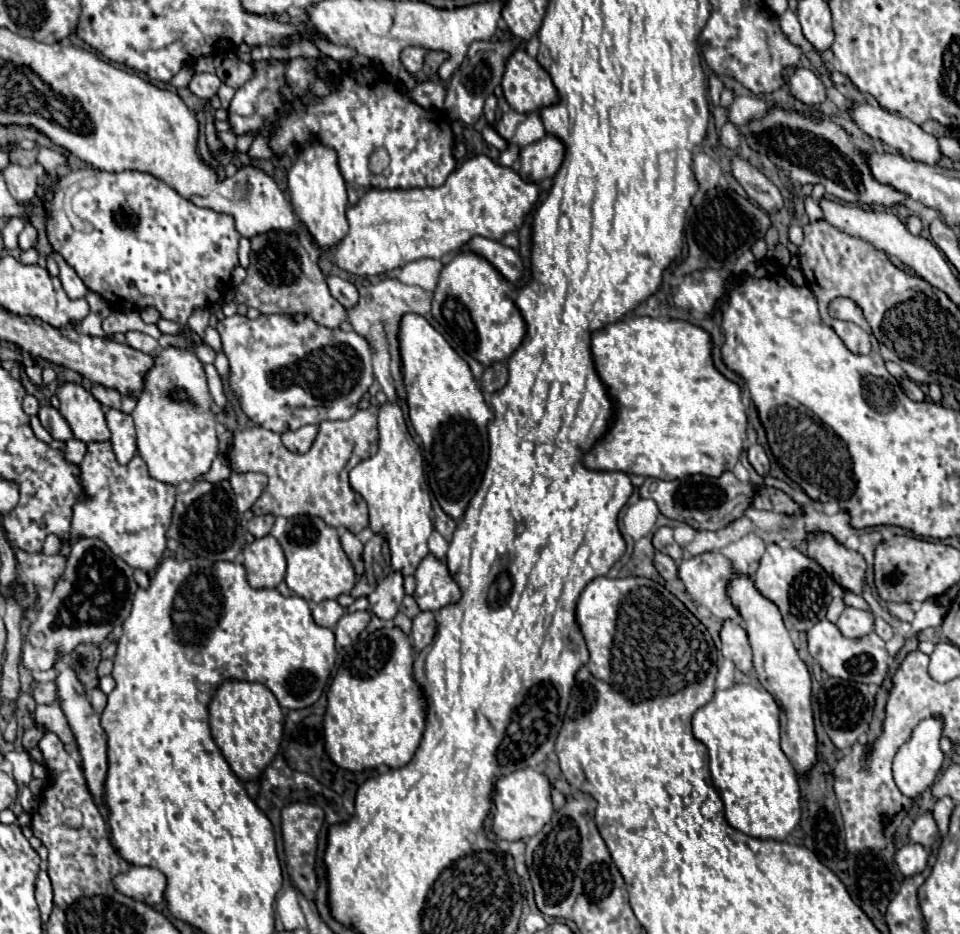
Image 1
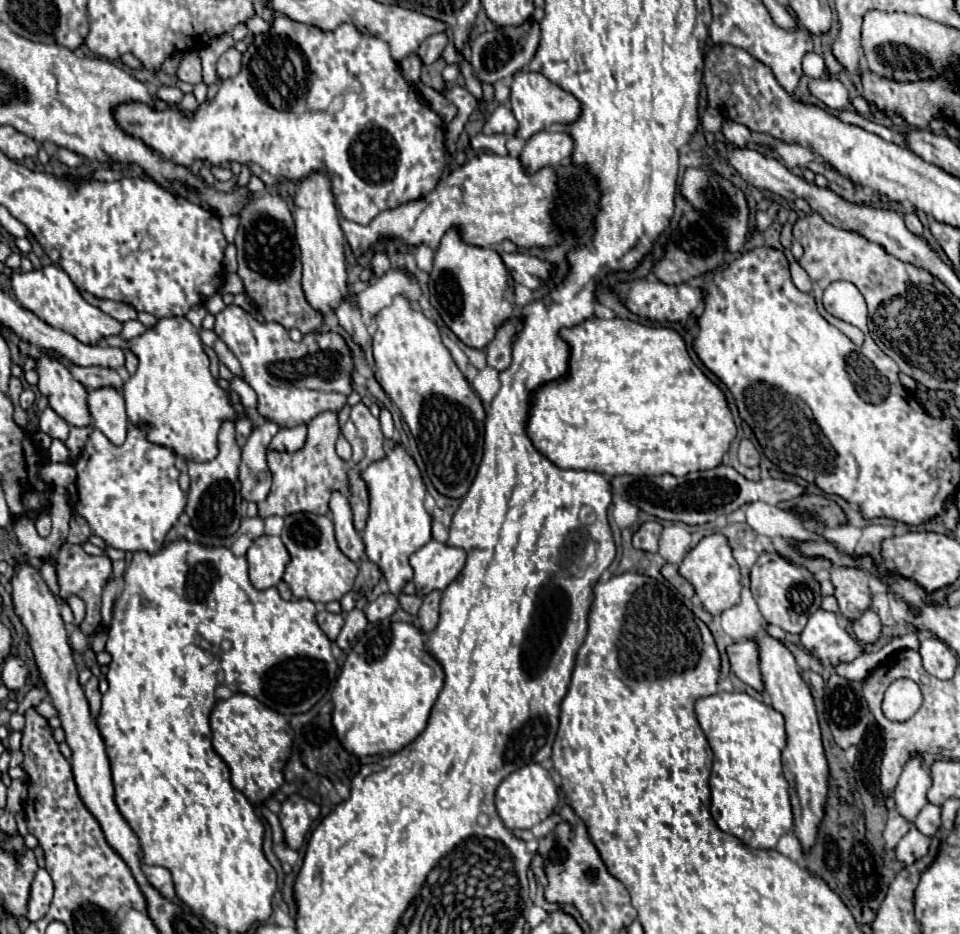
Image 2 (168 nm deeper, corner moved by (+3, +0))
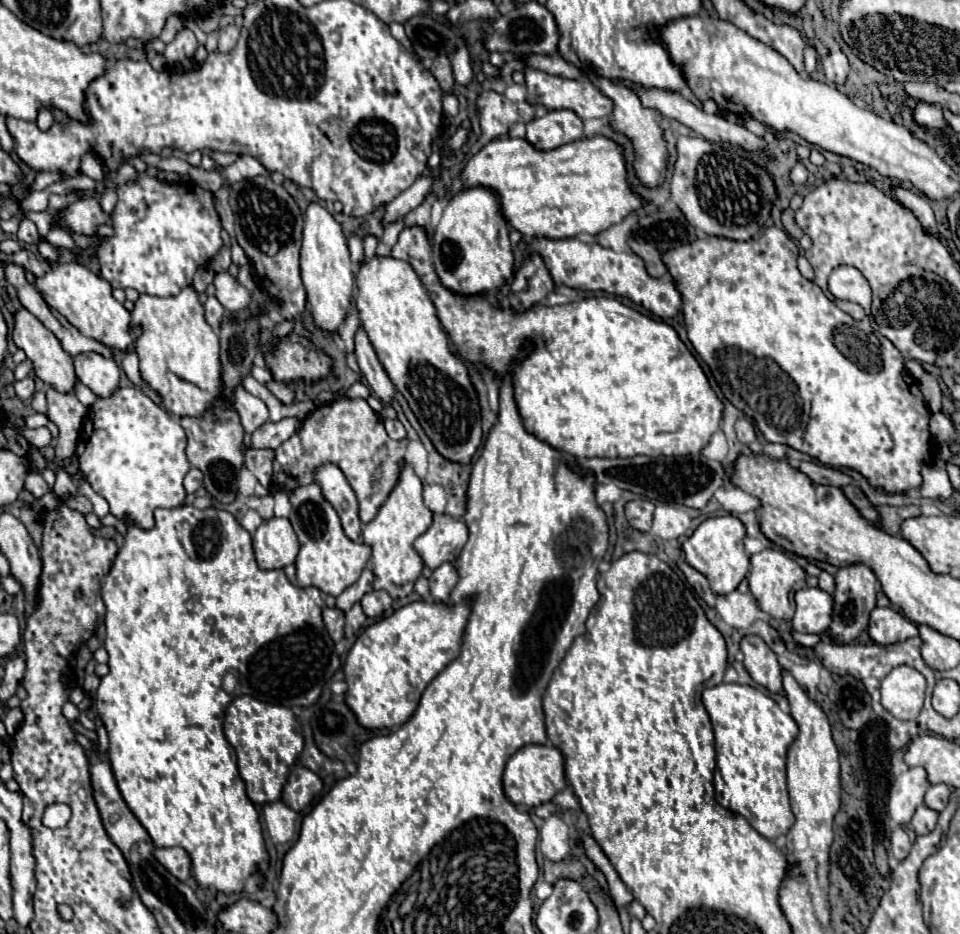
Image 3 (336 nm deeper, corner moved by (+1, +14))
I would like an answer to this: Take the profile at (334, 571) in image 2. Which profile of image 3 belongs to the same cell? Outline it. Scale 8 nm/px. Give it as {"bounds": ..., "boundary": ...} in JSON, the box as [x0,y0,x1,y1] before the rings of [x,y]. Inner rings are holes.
{"bounds":[289,483,371,597],"boundary":[[[317,483],[297,487],[295,491],[289,493],[289,501],[293,505],[289,513],[289,521],[301,543],[301,549],[295,561],[297,585],[299,587],[313,585],[321,589],[323,593],[337,597],[339,593],[343,593],[349,585],[353,585],[359,579],[361,571],[365,569],[369,561],[371,547],[365,543],[355,543],[343,533],[337,511],[323,497],[321,487]]]}

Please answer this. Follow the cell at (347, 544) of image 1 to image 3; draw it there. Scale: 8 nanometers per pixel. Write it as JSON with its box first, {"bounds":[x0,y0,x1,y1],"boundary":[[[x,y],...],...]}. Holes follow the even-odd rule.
{"bounds":[315,463,361,541],"boundary":[[[327,463],[317,471],[315,479],[319,481],[325,499],[333,505],[333,509],[341,517],[345,535],[351,541],[359,541],[361,519],[359,519],[359,511],[357,511],[357,499],[355,499],[355,493],[351,489],[349,481],[345,479],[343,471],[337,465]]]}

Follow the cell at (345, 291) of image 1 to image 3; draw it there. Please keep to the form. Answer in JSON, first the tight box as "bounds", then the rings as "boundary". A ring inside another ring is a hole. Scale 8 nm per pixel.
{"bounds":[355,325,395,403],"boundary":[[[361,325],[357,329],[357,333],[355,333],[355,355],[357,355],[359,367],[361,367],[363,375],[365,375],[371,391],[381,401],[389,403],[391,397],[393,397],[395,387],[393,387],[391,379],[387,377],[381,361],[377,359],[377,353],[375,353],[375,349],[373,349],[373,345],[371,345],[371,341],[369,341],[369,337],[367,337],[367,333],[365,333],[365,329]]]}

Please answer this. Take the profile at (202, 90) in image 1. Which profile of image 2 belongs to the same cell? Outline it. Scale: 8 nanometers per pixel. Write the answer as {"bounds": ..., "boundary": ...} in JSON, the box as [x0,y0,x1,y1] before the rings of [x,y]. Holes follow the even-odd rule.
{"bounds":[177,51,201,85],"boundary":[[[197,51],[183,53],[183,59],[181,59],[179,69],[177,69],[177,77],[181,81],[193,83],[193,85],[197,85],[201,81],[201,59],[199,59]]]}

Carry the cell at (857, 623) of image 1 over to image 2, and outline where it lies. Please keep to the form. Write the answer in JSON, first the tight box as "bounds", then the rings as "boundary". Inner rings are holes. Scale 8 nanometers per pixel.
{"bounds":[853,611,883,643],"boundary":[[[865,611],[861,615],[861,619],[853,621],[853,631],[861,643],[877,643],[881,637],[881,627],[883,625],[881,625],[877,613],[873,613],[873,611]]]}

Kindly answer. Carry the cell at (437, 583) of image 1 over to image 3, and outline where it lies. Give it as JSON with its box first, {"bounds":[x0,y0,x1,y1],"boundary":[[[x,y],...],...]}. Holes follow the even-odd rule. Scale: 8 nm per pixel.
{"bounds":[415,515,467,569],"boundary":[[[433,515],[431,527],[415,539],[415,549],[429,569],[453,563],[467,543],[467,527],[449,515]]]}

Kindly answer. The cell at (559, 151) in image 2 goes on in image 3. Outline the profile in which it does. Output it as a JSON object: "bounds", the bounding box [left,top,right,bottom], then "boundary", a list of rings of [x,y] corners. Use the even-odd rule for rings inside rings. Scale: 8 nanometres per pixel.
{"bounds":[527,109,583,151],"boundary":[[[567,109],[549,111],[541,119],[527,123],[527,141],[539,151],[551,151],[583,135],[581,119]]]}

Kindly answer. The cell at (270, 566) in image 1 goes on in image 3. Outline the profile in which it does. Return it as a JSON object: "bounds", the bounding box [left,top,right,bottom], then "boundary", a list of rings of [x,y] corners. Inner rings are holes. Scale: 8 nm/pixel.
{"bounds":[253,517,299,569],"boundary":[[[271,517],[253,533],[253,551],[261,569],[283,569],[293,565],[299,553],[297,535],[289,519]]]}

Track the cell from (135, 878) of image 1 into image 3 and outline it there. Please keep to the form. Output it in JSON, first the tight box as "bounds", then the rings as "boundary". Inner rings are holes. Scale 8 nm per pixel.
{"bounds":[153,847,191,881],"boundary":[[[169,847],[169,849],[155,849],[153,857],[179,881],[187,881],[191,877],[191,865],[189,857],[181,847]]]}

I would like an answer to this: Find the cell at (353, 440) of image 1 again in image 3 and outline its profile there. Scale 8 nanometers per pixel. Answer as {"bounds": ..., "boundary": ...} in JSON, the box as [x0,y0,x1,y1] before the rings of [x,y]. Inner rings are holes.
{"bounds":[273,397,407,523],"boundary":[[[341,397],[331,401],[329,405],[323,405],[321,409],[315,409],[309,417],[305,417],[301,429],[279,449],[275,449],[273,485],[281,489],[309,485],[315,481],[315,471],[323,463],[335,463],[345,473],[349,485],[357,495],[361,521],[369,523],[397,483],[397,465],[405,457],[405,447],[407,441],[389,439],[381,417],[377,417],[377,413],[365,399]]]}

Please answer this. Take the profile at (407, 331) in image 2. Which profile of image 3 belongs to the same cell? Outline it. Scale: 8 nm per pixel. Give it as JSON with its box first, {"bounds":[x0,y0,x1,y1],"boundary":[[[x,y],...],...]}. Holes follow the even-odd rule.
{"bounds":[357,257,481,465],"boundary":[[[373,257],[357,271],[357,311],[377,357],[397,391],[407,399],[441,457],[469,465],[481,445],[481,407],[463,361],[449,349],[427,289],[409,263]]]}

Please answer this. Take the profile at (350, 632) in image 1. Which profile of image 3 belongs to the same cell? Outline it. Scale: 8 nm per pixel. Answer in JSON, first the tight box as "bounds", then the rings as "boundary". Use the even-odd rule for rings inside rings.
{"bounds":[345,603,367,637],"boundary":[[[355,603],[347,613],[345,613],[345,625],[347,625],[347,637],[357,637],[361,627],[367,623],[367,615],[363,613],[361,603]]]}

